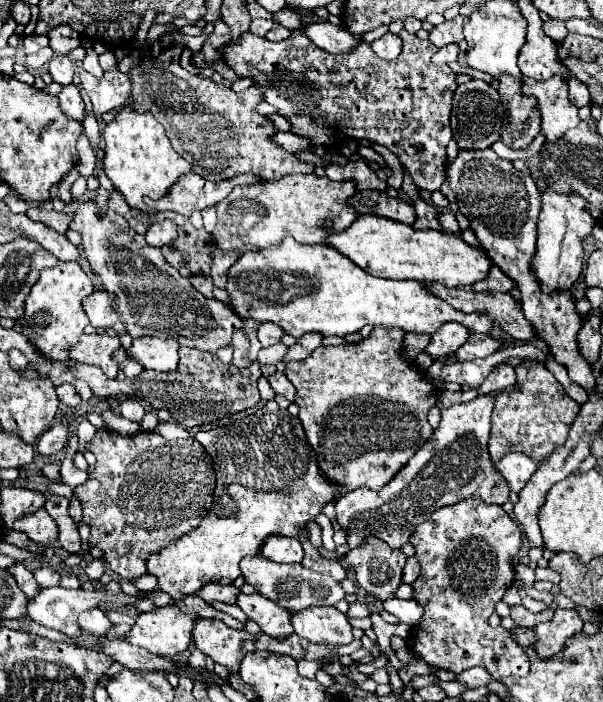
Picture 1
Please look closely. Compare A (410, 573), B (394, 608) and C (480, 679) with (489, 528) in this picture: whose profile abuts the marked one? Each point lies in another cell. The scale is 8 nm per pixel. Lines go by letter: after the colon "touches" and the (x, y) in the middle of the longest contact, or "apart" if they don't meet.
A: touches (419, 570)
B: touches (422, 610)
C: touches (481, 667)

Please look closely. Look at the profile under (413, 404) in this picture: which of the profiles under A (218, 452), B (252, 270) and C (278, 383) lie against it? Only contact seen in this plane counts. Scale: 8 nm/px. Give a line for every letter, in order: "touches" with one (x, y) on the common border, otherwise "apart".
A: touches (316, 456)
B: touches (390, 328)
C: touches (292, 385)

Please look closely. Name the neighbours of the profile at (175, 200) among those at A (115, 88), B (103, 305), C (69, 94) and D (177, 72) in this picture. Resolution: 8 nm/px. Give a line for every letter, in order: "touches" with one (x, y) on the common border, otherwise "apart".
A: apart
B: apart
C: apart
D: touches (227, 178)

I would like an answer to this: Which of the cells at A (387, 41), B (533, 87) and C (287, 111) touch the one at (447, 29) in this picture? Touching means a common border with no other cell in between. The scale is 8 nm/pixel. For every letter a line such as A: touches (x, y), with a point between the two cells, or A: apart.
A: apart
B: apart
C: touches (433, 44)

